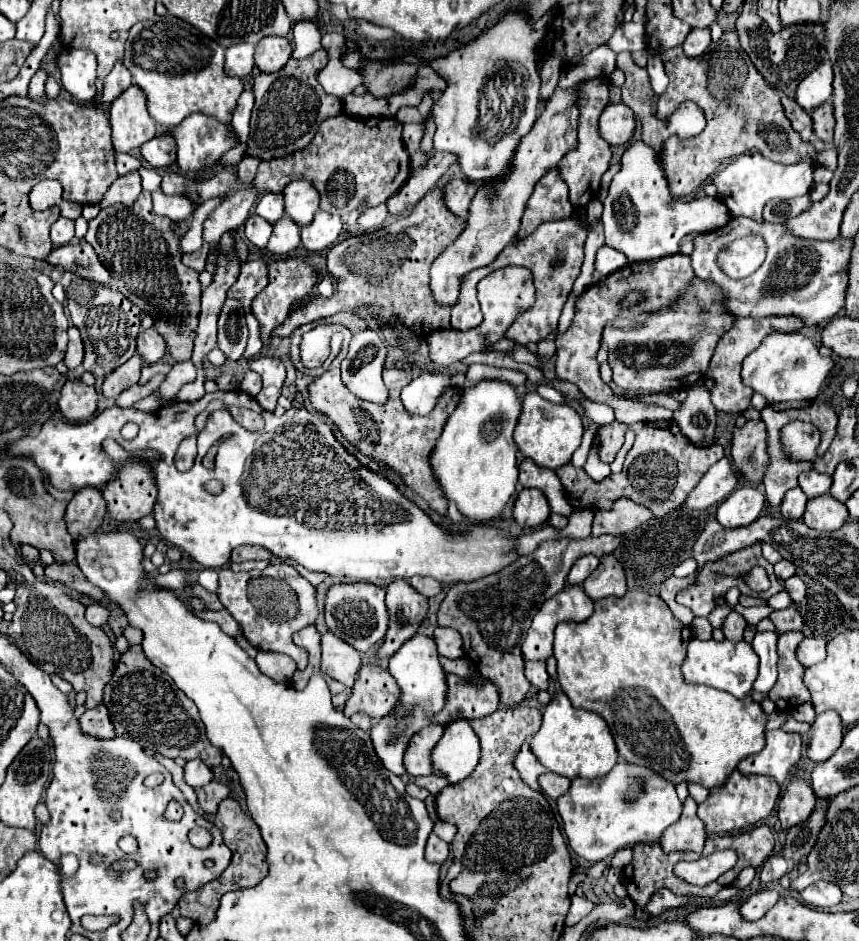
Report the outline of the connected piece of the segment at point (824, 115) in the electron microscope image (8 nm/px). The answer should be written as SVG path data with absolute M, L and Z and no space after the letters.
M826 101L824 105L816 107L816 111L812 113L812 121L814 121L814 133L820 141L832 145L834 143L834 107L830 101Z

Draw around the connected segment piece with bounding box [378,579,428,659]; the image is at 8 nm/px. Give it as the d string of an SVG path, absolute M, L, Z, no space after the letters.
M396 579L386 589L386 605L390 611L390 625L378 651L380 659L392 657L402 643L416 633L426 617L428 599L420 595L406 579Z

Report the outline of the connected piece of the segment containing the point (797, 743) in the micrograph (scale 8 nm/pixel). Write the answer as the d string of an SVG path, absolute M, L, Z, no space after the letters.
M782 729L766 731L766 745L760 753L754 753L740 761L738 771L746 775L770 775L780 785L790 779L794 765L802 755L802 737L798 733L786 733Z

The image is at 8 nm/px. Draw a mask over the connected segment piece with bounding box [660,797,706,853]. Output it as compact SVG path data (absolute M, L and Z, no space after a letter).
M688 797L684 801L684 811L682 811L680 821L670 825L666 829L666 833L660 837L660 847L666 853L672 853L672 851L702 853L704 841L706 841L706 831L704 831L704 823L696 815L696 809L698 809L696 801L692 797Z

